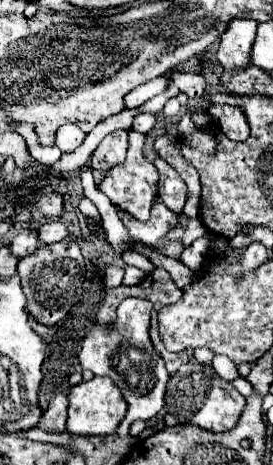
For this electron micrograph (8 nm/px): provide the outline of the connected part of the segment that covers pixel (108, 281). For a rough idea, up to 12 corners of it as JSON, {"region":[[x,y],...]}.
{"region":[[117,265],[105,269],[105,285],[117,287],[123,281],[123,269]]}

